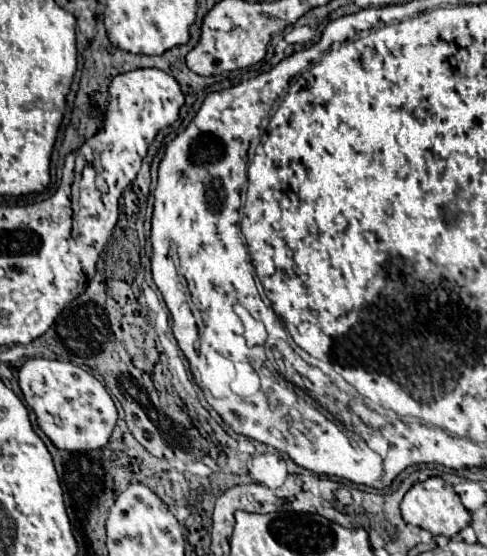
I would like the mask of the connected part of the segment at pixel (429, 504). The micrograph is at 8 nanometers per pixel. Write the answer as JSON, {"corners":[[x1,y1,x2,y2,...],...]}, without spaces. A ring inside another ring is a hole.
{"corners":[[431,477,423,483,415,483,401,501,401,513,409,525,417,525,425,531,431,531,433,535,445,535,449,539,471,523,471,513,463,507,455,489,441,477]]}

